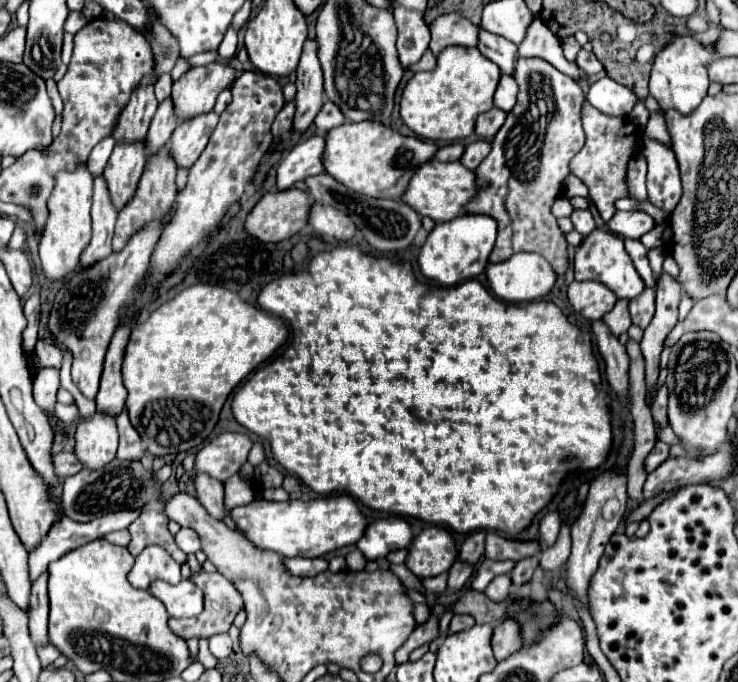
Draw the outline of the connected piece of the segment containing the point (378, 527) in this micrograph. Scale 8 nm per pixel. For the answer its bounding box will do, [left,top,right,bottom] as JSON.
[356,517,414,561]

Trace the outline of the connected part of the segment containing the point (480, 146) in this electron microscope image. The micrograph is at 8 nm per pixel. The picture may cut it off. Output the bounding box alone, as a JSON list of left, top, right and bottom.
[462,141,492,169]

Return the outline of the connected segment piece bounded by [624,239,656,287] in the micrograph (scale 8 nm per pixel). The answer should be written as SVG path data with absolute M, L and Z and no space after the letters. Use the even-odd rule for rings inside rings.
M624 239L624 245L626 245L626 251L628 251L636 271L644 279L644 283L648 287L656 287L656 277L650 269L650 263L648 263L648 249L640 241L634 241L634 239Z

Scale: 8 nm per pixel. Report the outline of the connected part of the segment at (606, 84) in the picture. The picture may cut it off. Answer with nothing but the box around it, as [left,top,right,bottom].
[586,77,638,119]

